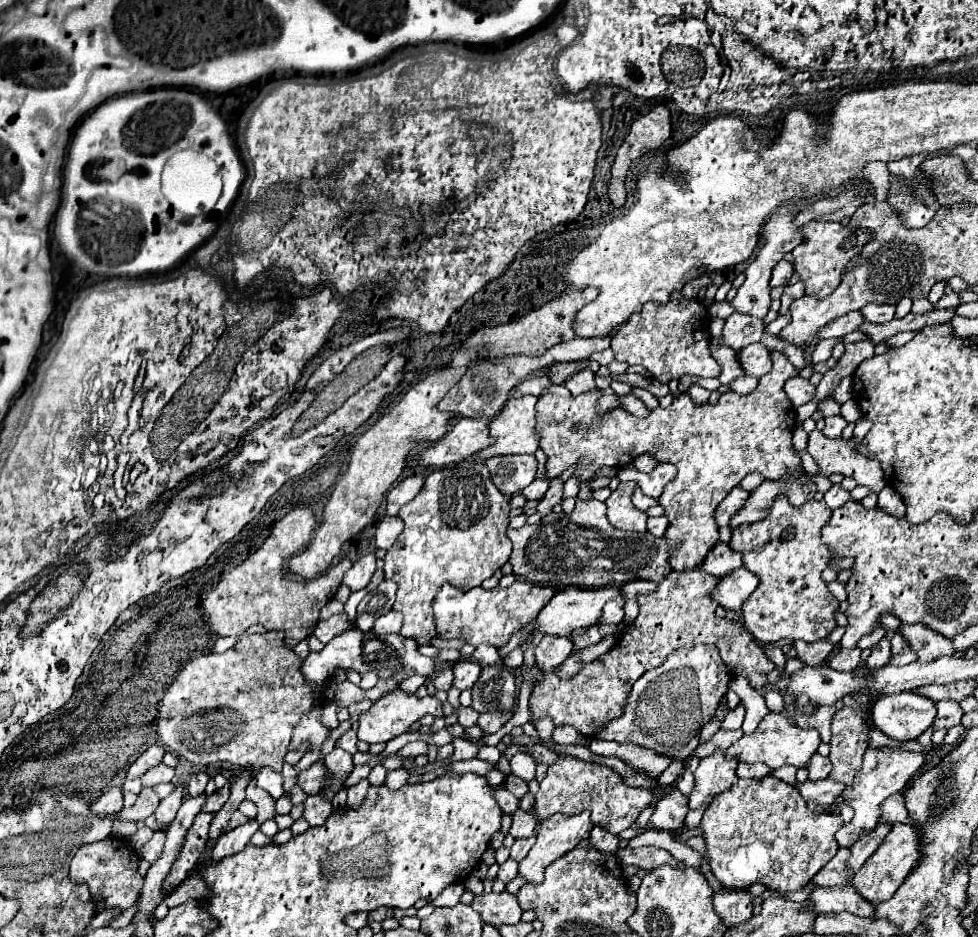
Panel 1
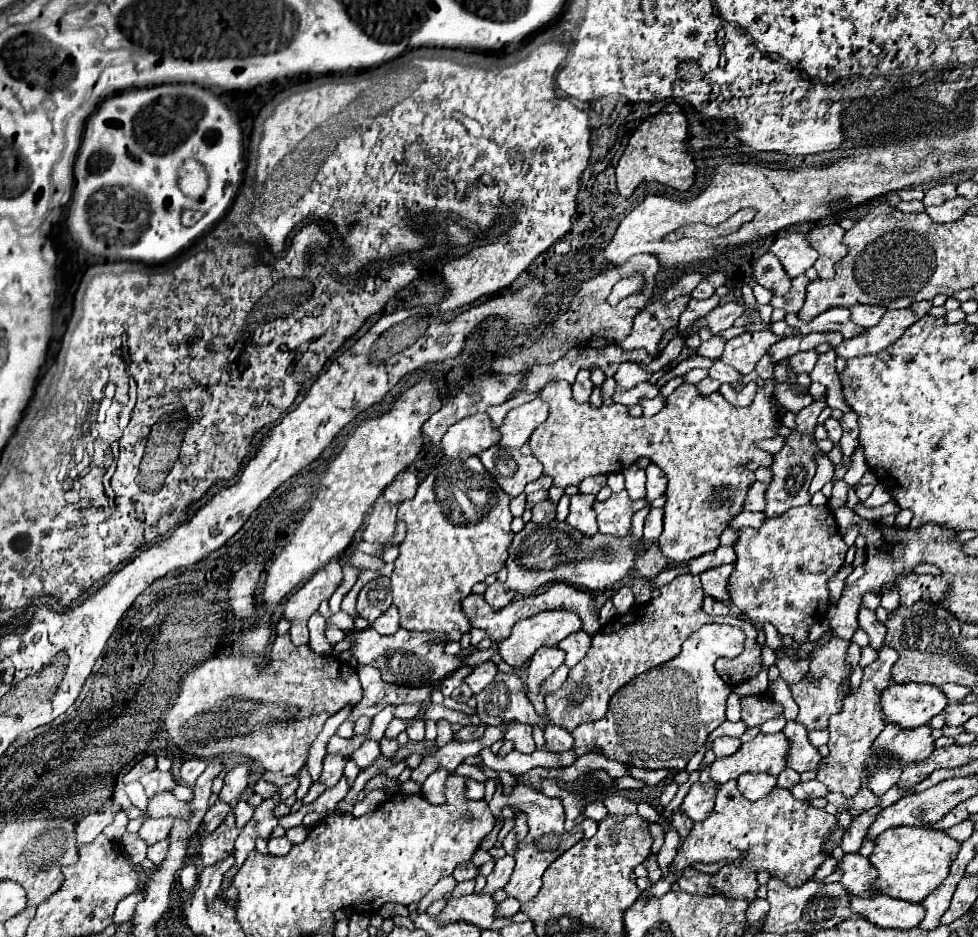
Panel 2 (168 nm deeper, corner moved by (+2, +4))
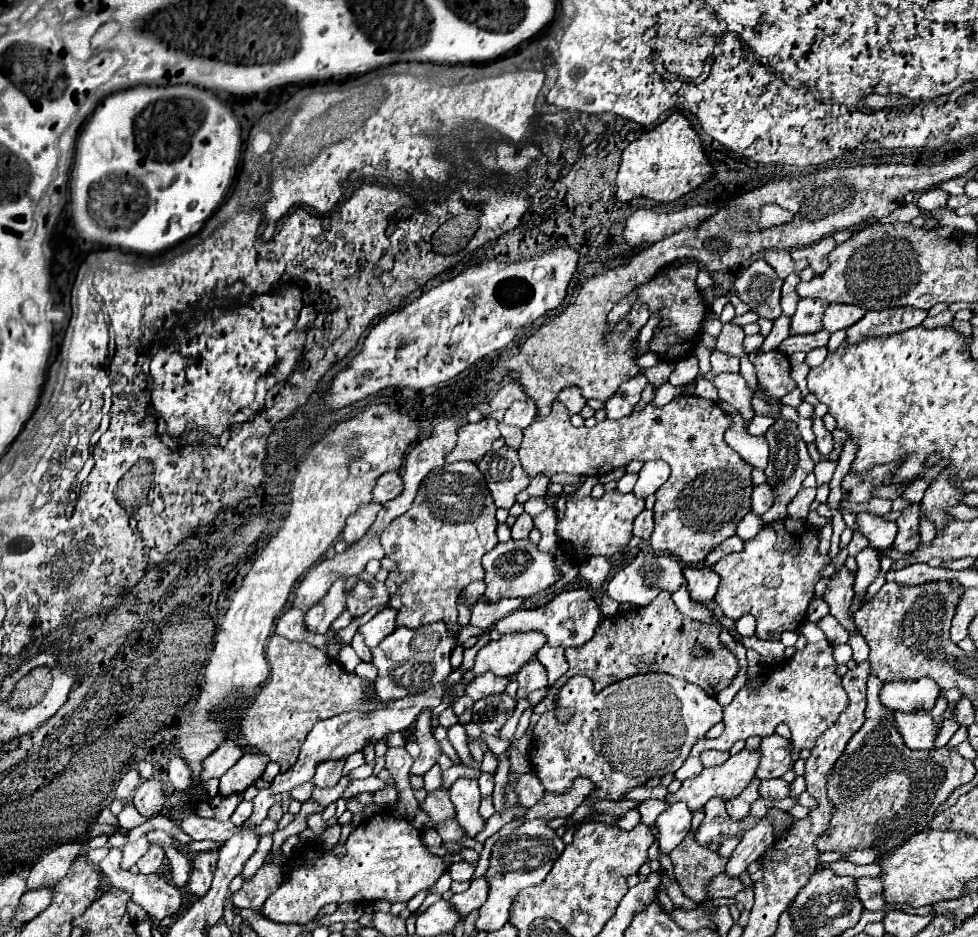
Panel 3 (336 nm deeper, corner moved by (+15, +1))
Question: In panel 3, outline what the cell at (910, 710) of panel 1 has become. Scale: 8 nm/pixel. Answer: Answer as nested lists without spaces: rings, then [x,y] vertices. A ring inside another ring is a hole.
[[[928,677],[916,681],[890,681],[880,691],[880,701],[892,711],[930,711],[940,691],[942,689]]]

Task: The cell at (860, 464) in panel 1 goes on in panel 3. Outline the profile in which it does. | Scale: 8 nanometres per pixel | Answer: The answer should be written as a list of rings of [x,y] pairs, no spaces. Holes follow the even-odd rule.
[[[802,489],[788,505],[788,517],[796,517],[798,521],[806,521],[810,503],[816,497],[816,489]]]

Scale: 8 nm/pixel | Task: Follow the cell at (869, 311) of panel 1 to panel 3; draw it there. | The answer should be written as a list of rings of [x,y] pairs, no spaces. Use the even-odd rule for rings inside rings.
[[[830,303],[828,309],[824,311],[822,317],[822,329],[834,333],[838,329],[848,329],[852,327],[856,321],[860,321],[864,317],[866,309],[858,307],[858,305],[848,305],[848,303]]]

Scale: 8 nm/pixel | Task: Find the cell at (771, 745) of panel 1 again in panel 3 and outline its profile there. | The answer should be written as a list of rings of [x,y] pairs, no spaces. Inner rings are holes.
[[[740,751],[738,755],[730,757],[724,765],[720,767],[710,767],[710,769],[702,769],[702,773],[694,779],[688,779],[682,783],[682,787],[676,791],[676,793],[668,793],[666,795],[666,803],[672,805],[672,803],[678,803],[678,801],[686,801],[688,809],[694,813],[694,811],[700,811],[704,809],[704,805],[712,799],[712,797],[720,797],[724,801],[732,799],[732,797],[738,797],[744,787],[754,779],[754,771],[756,771],[756,765],[760,761],[760,753],[758,751]]]

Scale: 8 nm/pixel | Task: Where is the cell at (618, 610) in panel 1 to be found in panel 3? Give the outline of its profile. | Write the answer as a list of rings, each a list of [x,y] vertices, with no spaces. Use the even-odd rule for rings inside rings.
[[[644,549],[612,577],[612,581],[608,583],[608,595],[610,595],[610,599],[614,599],[618,603],[630,601],[638,607],[644,607],[650,601],[654,601],[658,597],[658,593],[662,593],[662,591],[674,593],[682,583],[684,583],[684,575],[682,575],[680,561],[676,561],[670,555],[664,555],[664,553],[656,555],[652,549]]]

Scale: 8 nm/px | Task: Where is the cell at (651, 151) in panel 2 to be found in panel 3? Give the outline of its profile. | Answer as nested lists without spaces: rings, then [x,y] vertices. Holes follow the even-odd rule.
[[[672,113],[664,123],[660,123],[648,133],[642,133],[640,139],[632,141],[624,149],[616,177],[616,199],[630,201],[634,197],[648,197],[660,203],[670,203],[694,191],[712,175],[712,163],[704,153],[704,145],[696,129],[684,115]]]

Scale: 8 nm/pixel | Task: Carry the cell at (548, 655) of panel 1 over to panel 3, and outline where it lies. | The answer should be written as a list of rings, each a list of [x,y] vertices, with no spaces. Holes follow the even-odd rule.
[[[536,659],[526,663],[520,673],[516,675],[516,681],[520,683],[520,689],[518,689],[518,697],[524,697],[536,689],[542,689],[548,685],[548,679],[546,679],[546,669],[542,663],[538,663]]]

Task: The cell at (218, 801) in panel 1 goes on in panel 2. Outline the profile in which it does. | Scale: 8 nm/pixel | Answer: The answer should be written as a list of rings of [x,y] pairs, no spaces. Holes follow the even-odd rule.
[[[239,764],[231,772],[227,772],[225,786],[223,786],[221,794],[219,794],[219,800],[223,800],[223,802],[235,802],[237,796],[247,786],[247,774],[249,774],[249,766],[245,766],[245,764]]]

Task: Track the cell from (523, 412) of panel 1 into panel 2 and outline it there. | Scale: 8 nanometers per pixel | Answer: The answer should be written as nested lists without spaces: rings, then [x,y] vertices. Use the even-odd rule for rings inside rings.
[[[535,398],[531,402],[525,402],[505,416],[503,424],[499,426],[499,446],[501,448],[521,448],[533,434],[533,430],[545,422],[547,418],[547,402],[541,398]]]

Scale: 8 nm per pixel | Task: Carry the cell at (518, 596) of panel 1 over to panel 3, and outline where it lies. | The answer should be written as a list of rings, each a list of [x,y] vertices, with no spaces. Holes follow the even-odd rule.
[[[566,589],[552,597],[550,603],[536,607],[536,609],[518,609],[508,617],[500,619],[494,629],[498,633],[526,633],[526,631],[540,631],[546,635],[548,645],[560,647],[580,647],[592,639],[596,625],[600,625],[600,609],[594,595],[588,589]]]

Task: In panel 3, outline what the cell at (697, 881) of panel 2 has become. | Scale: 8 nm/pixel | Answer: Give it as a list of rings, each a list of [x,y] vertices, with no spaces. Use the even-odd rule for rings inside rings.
[[[718,875],[712,879],[712,885],[708,887],[708,895],[718,899],[718,897],[734,897],[738,891],[744,889],[744,883],[738,877],[728,877],[728,875]]]

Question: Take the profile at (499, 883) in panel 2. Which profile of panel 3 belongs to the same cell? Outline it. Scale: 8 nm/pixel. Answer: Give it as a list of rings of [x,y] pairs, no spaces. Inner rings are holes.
[[[480,877],[480,879],[472,881],[468,891],[456,893],[450,899],[450,905],[460,915],[460,919],[466,919],[472,911],[476,911],[476,909],[480,909],[480,905],[484,905],[486,897],[488,897],[488,881],[486,881],[486,877]]]

